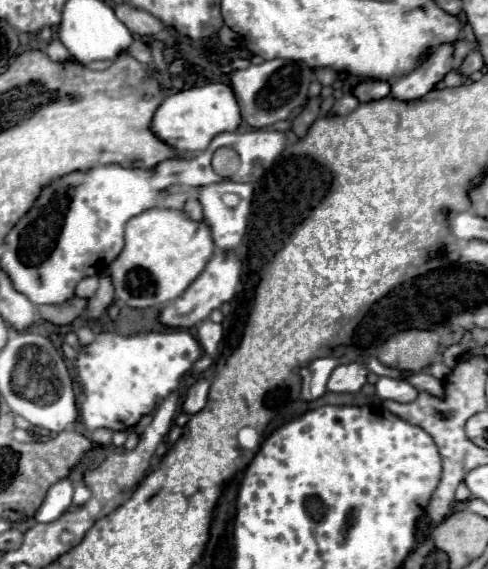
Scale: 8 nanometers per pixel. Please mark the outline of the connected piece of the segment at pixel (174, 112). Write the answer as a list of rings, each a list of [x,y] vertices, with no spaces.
[[[207,83],[201,87],[183,89],[169,95],[153,117],[153,131],[171,147],[183,153],[205,151],[211,139],[225,131],[235,131],[241,125],[239,103],[231,95],[231,85],[225,83]]]

